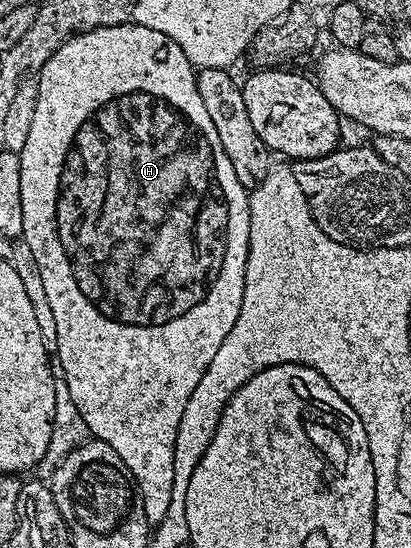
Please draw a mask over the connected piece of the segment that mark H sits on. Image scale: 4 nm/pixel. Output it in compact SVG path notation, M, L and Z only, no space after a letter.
M133 22L79 32L78 35L70 37L56 49L52 58L48 58L42 71L37 73L36 79L38 82L36 114L32 114L32 130L28 133L28 142L24 143L24 148L20 153L20 206L24 214L21 239L26 240L28 246L32 246L32 254L36 257L36 266L40 266L40 279L44 282L44 294L48 294L48 303L50 303L52 314L56 317L56 346L58 347L56 364L57 367L58 364L62 367L59 368L60 375L66 379L68 394L72 394L72 402L82 420L82 428L85 431L90 431L89 435L93 439L102 440L108 446L112 446L112 450L116 450L116 454L120 454L120 462L124 462L124 466L129 470L138 498L144 506L147 523L157 526L166 517L168 502L172 502L176 430L180 430L180 418L184 414L184 406L188 406L188 398L192 398L192 390L196 390L200 378L204 378L204 370L208 370L208 362L212 362L216 350L220 350L220 342L224 342L224 338L228 338L232 326L236 326L236 318L240 315L240 302L244 302L244 274L246 273L248 246L250 245L248 189L242 185L240 178L236 178L236 170L232 170L232 162L228 162L228 154L224 154L224 146L220 146L220 138L216 135L216 126L212 126L212 117L208 115L204 101L200 99L194 65L188 62L184 50L180 50L180 46L176 46L176 42L172 42L172 38L168 38L168 34L160 34L160 30L148 30L148 26Z

